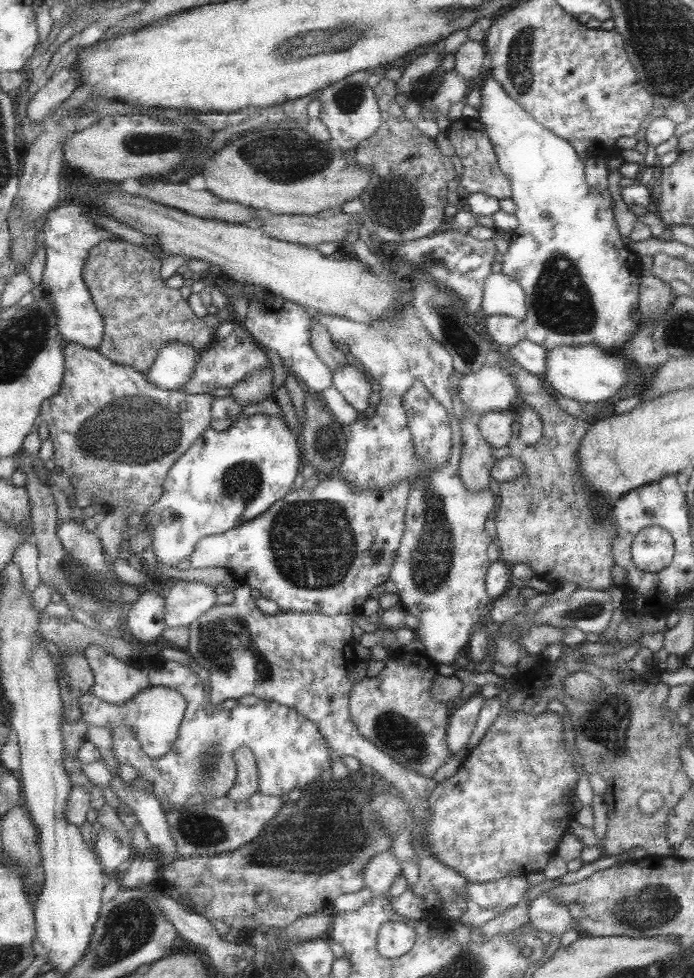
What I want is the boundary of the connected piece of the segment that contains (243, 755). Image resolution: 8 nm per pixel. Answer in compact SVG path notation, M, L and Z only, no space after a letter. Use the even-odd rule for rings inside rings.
M241 748L233 757L238 767L235 786L229 791L228 797L235 802L251 798L259 790L259 769L253 751Z

